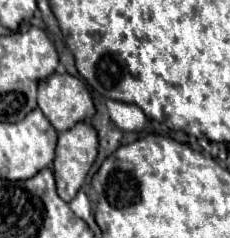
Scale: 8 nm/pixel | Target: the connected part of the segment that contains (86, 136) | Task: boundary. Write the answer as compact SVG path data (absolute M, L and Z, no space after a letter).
M78 122L74 128L58 136L54 176L58 186L58 196L70 202L78 190L84 186L84 178L96 160L98 136L92 124Z

